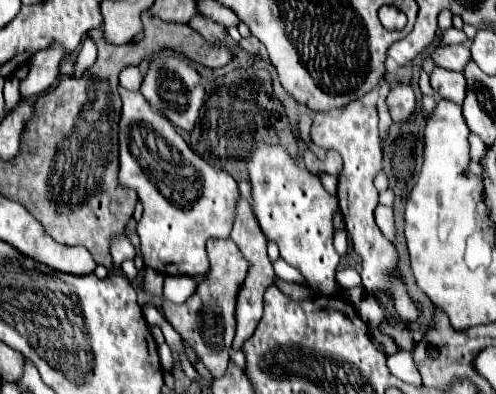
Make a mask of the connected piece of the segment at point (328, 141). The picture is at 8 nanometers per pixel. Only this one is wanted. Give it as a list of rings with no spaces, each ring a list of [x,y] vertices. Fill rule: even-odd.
[[[359,101],[349,103],[347,107],[333,109],[329,113],[317,113],[311,127],[311,139],[315,145],[323,149],[335,149],[343,157],[343,173],[339,177],[337,197],[339,207],[345,219],[347,233],[353,241],[353,247],[357,255],[363,259],[363,287],[367,293],[375,295],[375,291],[391,289],[391,295],[395,299],[395,309],[401,315],[401,319],[415,321],[418,317],[416,305],[407,297],[405,283],[397,277],[397,251],[391,241],[383,237],[379,227],[375,225],[373,211],[377,207],[377,189],[373,185],[373,177],[381,171],[381,147],[379,147],[379,131],[377,131],[377,109],[369,109],[361,105]]]

